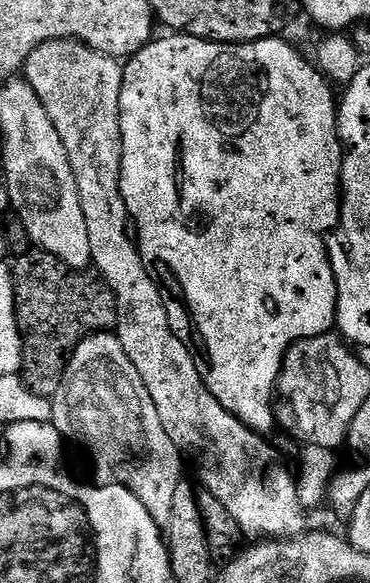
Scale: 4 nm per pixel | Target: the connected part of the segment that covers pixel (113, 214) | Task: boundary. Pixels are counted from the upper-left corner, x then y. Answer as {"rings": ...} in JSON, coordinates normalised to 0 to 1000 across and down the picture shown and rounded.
{"rings":[[[165,65],[149,72],[130,75],[108,75],[108,82],[97,82],[97,89],[86,89],[86,96],[70,99],[65,115],[65,137],[76,144],[86,144],[86,151],[97,158],[97,165],[108,165],[108,178],[119,178],[119,192],[130,192],[130,206],[141,206],[141,213],[151,220],[151,226],[162,226],[162,240],[173,240],[173,254],[184,254],[184,274],[195,281],[195,295],[205,295],[205,316],[216,322],[216,336],[227,350],[227,377],[238,377],[238,412],[249,419],[249,439],[243,441],[251,461],[270,472],[276,482],[286,484],[314,508],[314,521],[319,523],[319,556],[314,561],[314,578],[324,583],[324,590],[335,597],[335,604],[346,611],[346,617],[357,617],[357,624],[368,624],[368,638],[378,638],[378,652],[389,652],[389,666],[400,666],[400,679],[411,679],[411,693],[422,693],[422,707],[432,707],[432,727],[443,727],[443,741],[454,741],[454,748],[465,748],[465,755],[481,763],[481,770],[495,780],[524,784],[524,792],[535,798],[535,813],[546,818],[543,832],[562,842],[573,844],[573,851],[584,851],[584,858],[595,858],[619,880],[638,892],[654,907],[657,918],[673,919],[686,926],[738,926],[746,923],[789,923],[800,916],[814,916],[830,907],[827,882],[830,870],[819,868],[811,851],[805,849],[805,828],[789,806],[762,794],[762,786],[678,734],[668,726],[651,724],[627,707],[616,707],[605,700],[605,693],[595,693],[595,686],[584,686],[584,679],[573,679],[573,672],[562,672],[562,666],[551,659],[551,652],[541,645],[541,638],[530,631],[524,614],[514,609],[511,597],[486,585],[465,569],[459,551],[454,549],[454,535],[443,528],[443,515],[432,508],[432,501],[422,494],[422,487],[411,480],[411,473],[400,473],[400,467],[389,460],[389,446],[376,432],[365,410],[341,403],[341,388],[346,395],[346,369],[341,352],[335,350],[335,336],[324,329],[324,295],[330,293],[330,228],[324,226],[324,151],[330,149],[330,122],[322,101],[295,99],[270,89],[259,89],[249,82],[238,82],[224,72],[203,72],[186,65]]]}

